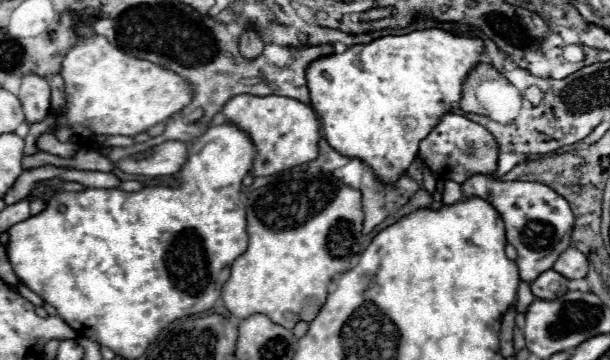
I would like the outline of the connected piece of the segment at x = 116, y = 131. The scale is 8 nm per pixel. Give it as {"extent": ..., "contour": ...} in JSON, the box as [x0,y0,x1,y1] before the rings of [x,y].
{"extent":[54,34,192,142],"contour":[[[100,34],[80,36],[62,60],[60,76],[64,78],[66,94],[66,104],[56,118],[58,126],[54,130],[60,142],[66,142],[66,126],[74,130],[84,126],[96,136],[136,136],[192,102],[192,88],[180,74],[130,56]]]}

